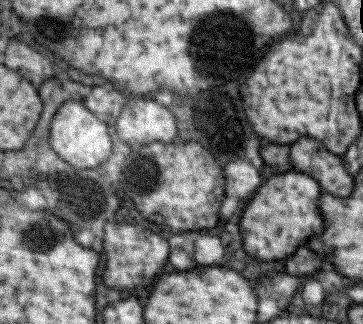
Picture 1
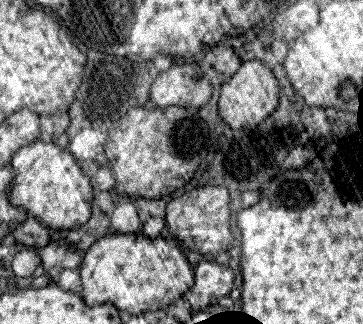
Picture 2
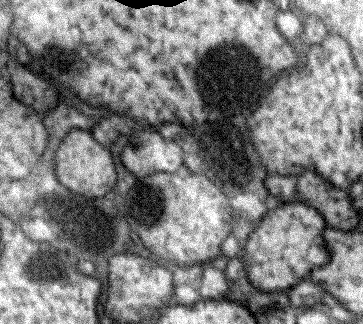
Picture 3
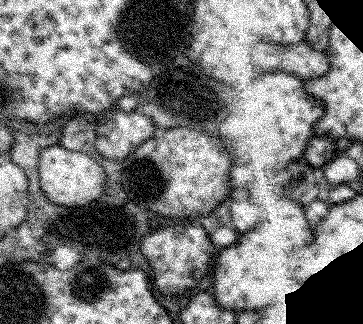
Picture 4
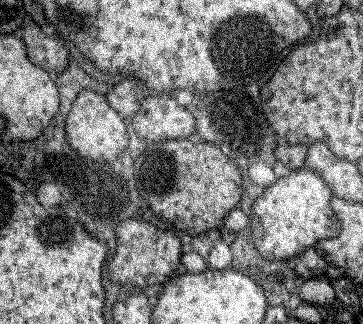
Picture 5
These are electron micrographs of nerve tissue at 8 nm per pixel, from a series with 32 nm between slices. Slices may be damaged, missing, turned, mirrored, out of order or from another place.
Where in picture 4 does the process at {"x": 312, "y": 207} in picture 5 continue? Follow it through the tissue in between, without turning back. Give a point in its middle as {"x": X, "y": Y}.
{"x": 277, "y": 115}

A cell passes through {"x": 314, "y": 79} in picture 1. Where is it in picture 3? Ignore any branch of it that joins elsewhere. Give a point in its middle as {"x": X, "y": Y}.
{"x": 313, "y": 120}

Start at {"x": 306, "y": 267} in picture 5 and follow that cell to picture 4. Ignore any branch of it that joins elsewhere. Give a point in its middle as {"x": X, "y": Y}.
{"x": 320, "y": 151}

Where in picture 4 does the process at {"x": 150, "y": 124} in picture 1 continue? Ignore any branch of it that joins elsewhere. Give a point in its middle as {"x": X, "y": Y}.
{"x": 117, "y": 135}

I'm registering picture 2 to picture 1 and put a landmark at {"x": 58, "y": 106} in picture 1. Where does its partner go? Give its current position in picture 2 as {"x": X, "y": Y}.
{"x": 267, "y": 66}

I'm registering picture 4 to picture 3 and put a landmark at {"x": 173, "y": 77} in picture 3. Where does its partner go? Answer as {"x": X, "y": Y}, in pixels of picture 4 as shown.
{"x": 103, "y": 56}

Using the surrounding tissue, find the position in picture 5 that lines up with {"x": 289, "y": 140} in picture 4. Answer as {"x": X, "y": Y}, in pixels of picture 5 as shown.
{"x": 292, "y": 240}

